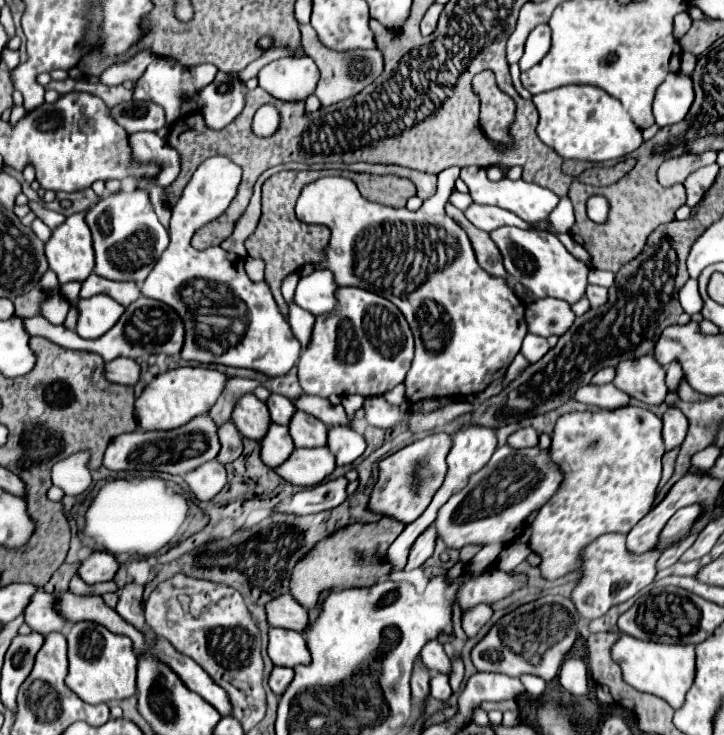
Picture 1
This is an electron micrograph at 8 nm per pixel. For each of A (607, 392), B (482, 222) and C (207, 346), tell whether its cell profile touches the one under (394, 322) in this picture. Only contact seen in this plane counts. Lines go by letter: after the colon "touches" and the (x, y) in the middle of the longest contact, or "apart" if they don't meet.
A: apart
B: apart
C: touches (298, 357)

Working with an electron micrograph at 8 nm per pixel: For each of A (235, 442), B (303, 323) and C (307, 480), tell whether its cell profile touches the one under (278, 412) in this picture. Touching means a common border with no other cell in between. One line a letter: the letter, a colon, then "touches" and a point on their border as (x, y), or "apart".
A: apart
B: apart
C: apart

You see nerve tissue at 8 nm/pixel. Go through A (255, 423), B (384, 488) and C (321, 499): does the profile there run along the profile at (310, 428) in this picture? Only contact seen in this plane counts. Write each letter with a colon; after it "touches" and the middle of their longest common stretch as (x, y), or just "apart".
A: apart
B: apart
C: apart

